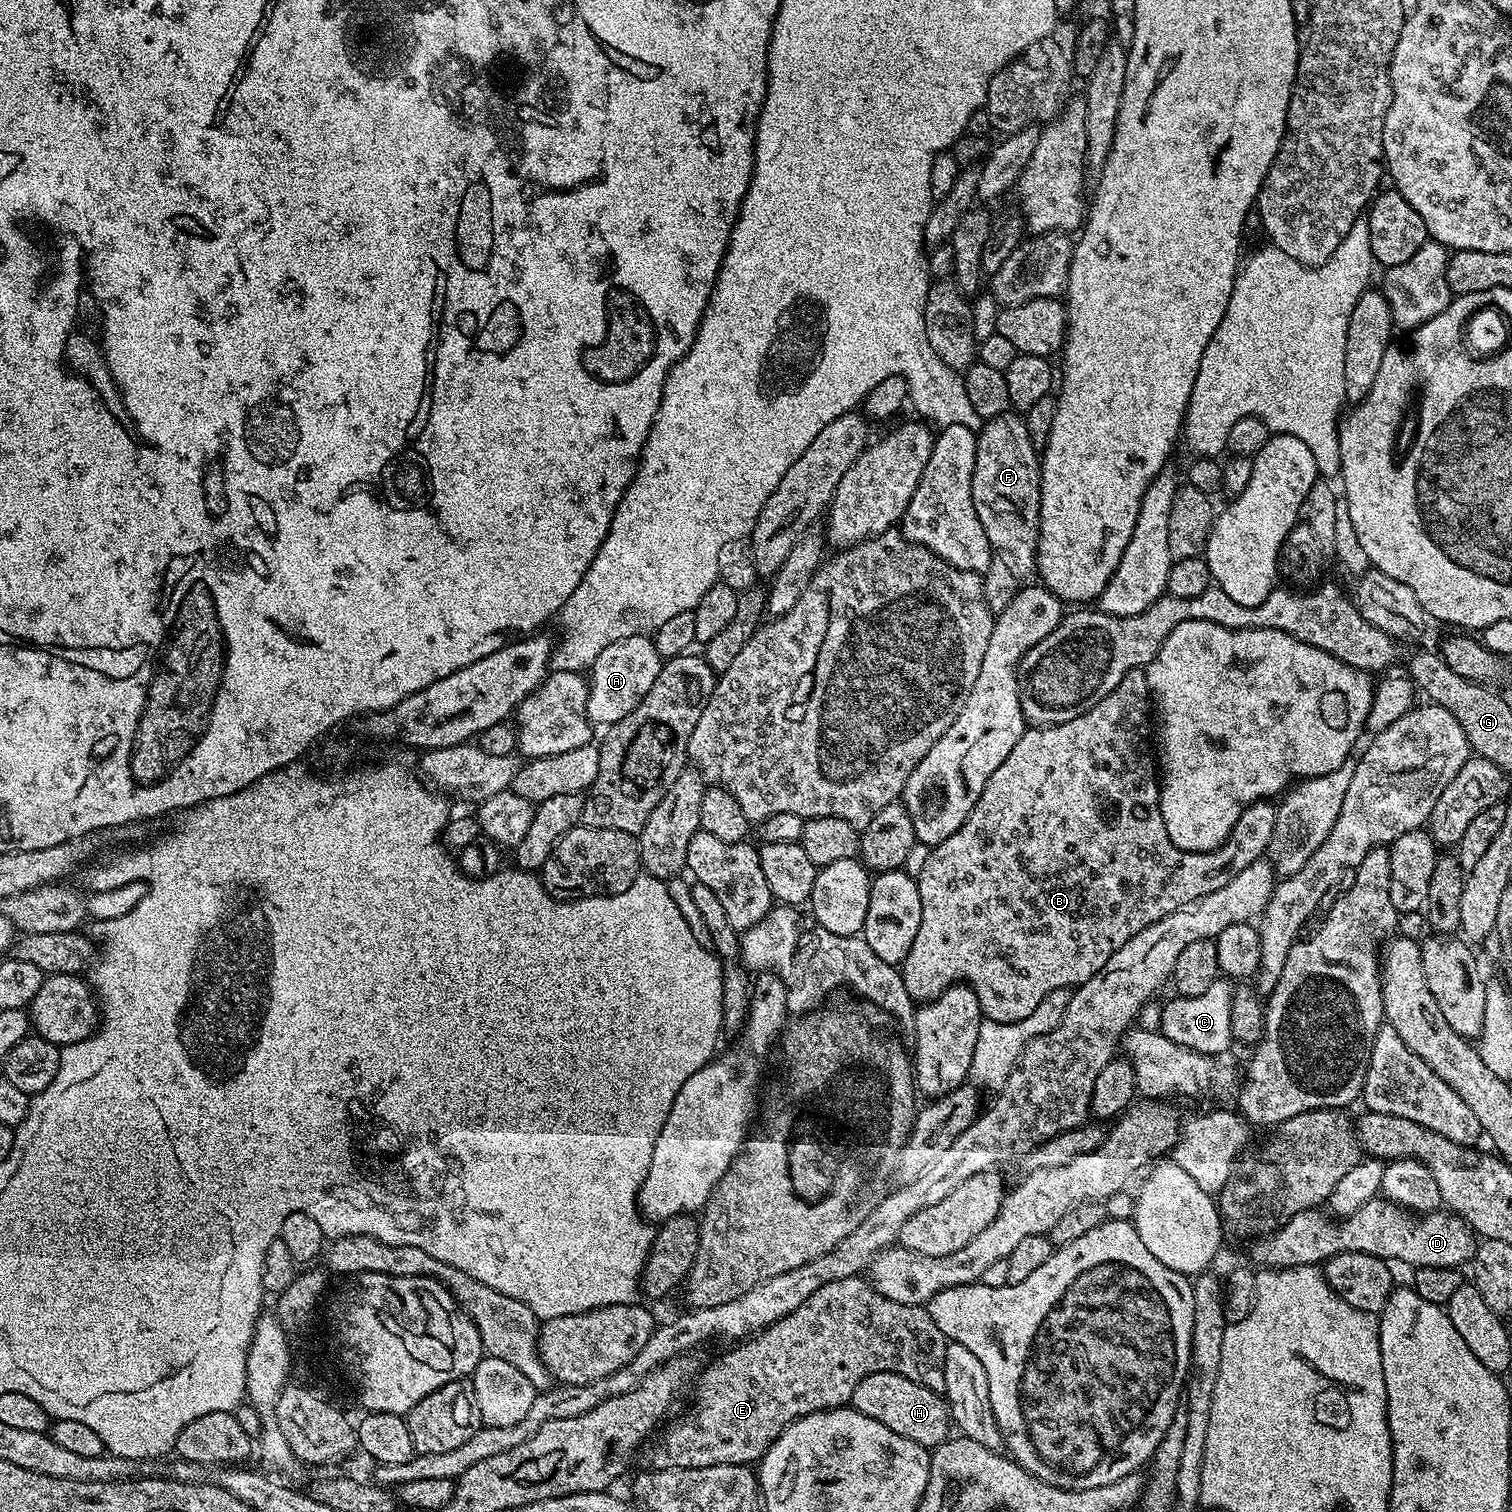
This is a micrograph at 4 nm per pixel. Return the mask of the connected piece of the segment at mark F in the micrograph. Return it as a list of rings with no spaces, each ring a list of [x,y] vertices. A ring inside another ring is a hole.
[[[1019,415],[995,416],[981,423],[980,431],[976,433],[972,493],[978,522],[982,522],[982,530],[986,530],[986,538],[993,549],[1007,560],[1017,577],[1033,575],[1036,572],[1036,547],[1040,533],[1040,456],[1038,449],[1030,442],[1030,434]]]

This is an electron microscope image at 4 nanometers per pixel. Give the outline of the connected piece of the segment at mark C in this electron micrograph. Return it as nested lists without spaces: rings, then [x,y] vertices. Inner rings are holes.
[[[1227,979],[1215,980],[1201,996],[1173,995],[1172,1000],[1164,1000],[1160,1010],[1160,1026],[1158,1031],[1172,1042],[1178,1042],[1178,1046],[1186,1046],[1186,1050],[1201,1052],[1207,1056],[1223,1057],[1223,1052],[1228,1047],[1233,1047],[1232,1027],[1230,1026],[1230,1002],[1232,1001],[1233,985]]]

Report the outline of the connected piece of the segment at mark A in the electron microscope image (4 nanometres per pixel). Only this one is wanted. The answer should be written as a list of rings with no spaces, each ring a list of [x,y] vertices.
[[[651,635],[623,636],[618,642],[610,642],[610,646],[598,654],[587,677],[586,710],[593,725],[616,724],[626,718],[630,710],[637,708],[650,686],[654,686],[654,678],[658,678],[661,663],[662,657],[658,654],[656,641]]]

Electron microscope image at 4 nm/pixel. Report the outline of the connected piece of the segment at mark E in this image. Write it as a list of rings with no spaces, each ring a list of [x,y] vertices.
[[[863,1275],[826,1282],[826,1286],[814,1290],[798,1310],[774,1322],[755,1338],[729,1347],[732,1349],[722,1353],[713,1364],[705,1368],[703,1365],[694,1381],[696,1405],[685,1416],[677,1415],[667,1425],[669,1428],[665,1430],[661,1444],[649,1443],[643,1449],[642,1460],[644,1456],[649,1469],[755,1465],[798,1418],[845,1407],[851,1401],[854,1386],[870,1374],[902,1374],[902,1378],[910,1378],[910,1382],[918,1382],[918,1386],[926,1390],[943,1393],[946,1386],[945,1343],[942,1330],[934,1326],[934,1318],[930,1318],[927,1307],[890,1302],[890,1298],[878,1294],[872,1281]]]

